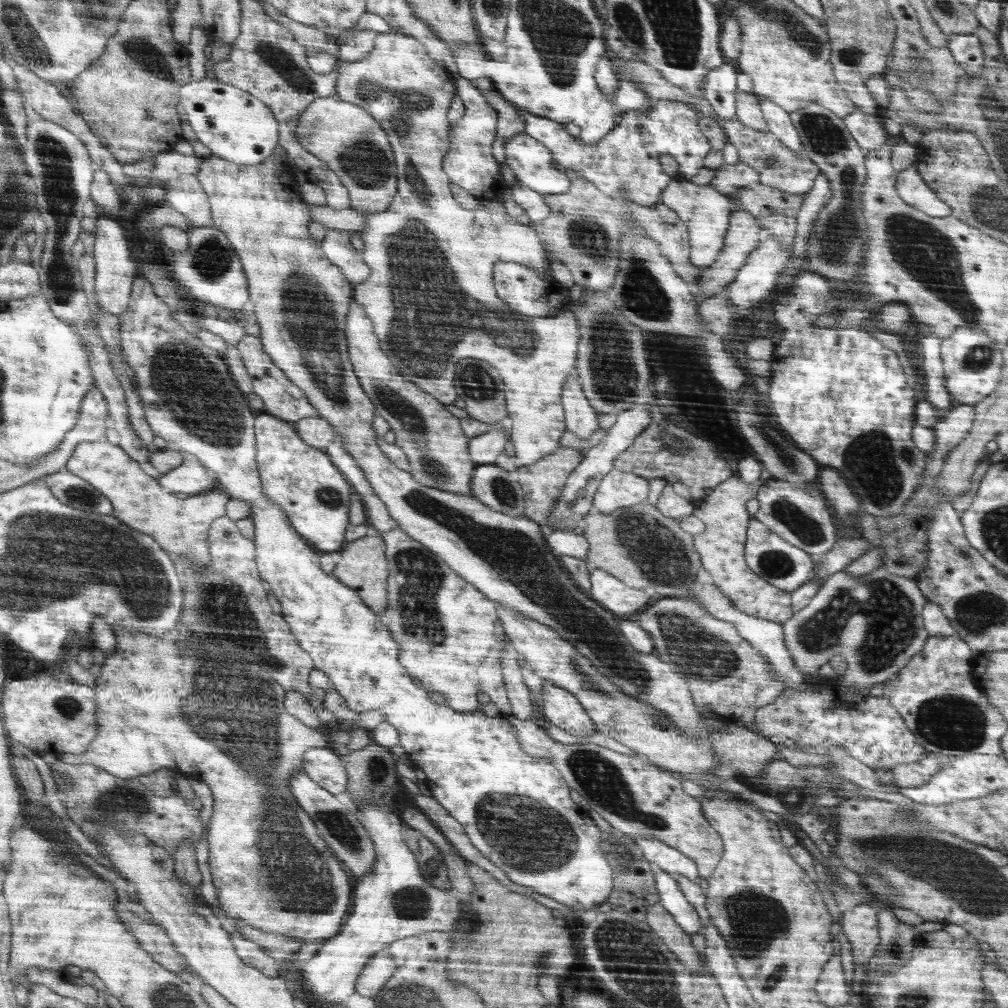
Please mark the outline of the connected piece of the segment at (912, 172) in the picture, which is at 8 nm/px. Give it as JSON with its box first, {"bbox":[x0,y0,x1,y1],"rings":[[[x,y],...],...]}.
{"bbox":[897,165,951,218],"rings":[[[910,165],[897,173],[897,192],[903,201],[914,208],[921,209],[928,216],[938,218],[951,215],[950,206],[924,183],[917,171],[917,165]]]}

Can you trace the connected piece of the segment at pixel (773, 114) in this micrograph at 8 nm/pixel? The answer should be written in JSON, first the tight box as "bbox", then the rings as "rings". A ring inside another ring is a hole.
{"bbox":[761,99,804,155],"rings":[[[762,99],[761,112],[764,114],[768,131],[774,133],[788,148],[804,155],[801,145],[801,133],[794,127],[789,112],[778,106],[773,99]]]}

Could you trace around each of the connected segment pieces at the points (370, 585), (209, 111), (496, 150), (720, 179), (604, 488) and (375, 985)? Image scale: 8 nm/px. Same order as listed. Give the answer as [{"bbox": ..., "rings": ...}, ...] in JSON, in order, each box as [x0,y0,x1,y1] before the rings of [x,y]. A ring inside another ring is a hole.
[{"bbox":[333,533,390,612],"rings":[[[374,533],[352,542],[346,542],[344,548],[340,550],[340,561],[333,572],[339,581],[356,589],[365,604],[370,604],[370,608],[378,608],[378,612],[386,610],[386,604],[389,603],[388,578],[390,572],[388,558],[385,556],[385,540],[381,534]]]},{"bbox":[181,77,278,165],"rings":[[[205,77],[189,82],[181,90],[181,106],[187,111],[186,118],[196,131],[199,140],[212,150],[212,154],[227,158],[230,162],[255,165],[264,162],[278,146],[278,122],[272,109],[253,93],[226,81]]]},{"bbox":[482,88,524,168],"rings":[[[494,88],[488,93],[482,94],[487,103],[492,105],[498,112],[498,137],[492,144],[492,155],[496,160],[496,164],[501,168],[505,161],[504,145],[509,138],[513,138],[519,132],[524,131],[524,122],[522,122],[521,114],[515,109],[515,105],[510,103]]]},{"bbox":[709,162,758,195],"rings":[[[739,162],[734,165],[723,164],[715,169],[714,178],[709,185],[722,194],[734,195],[742,187],[758,182],[758,172],[747,164]]]},{"bbox":[589,468,648,513],"rings":[[[614,468],[601,480],[597,494],[593,496],[589,513],[614,512],[619,508],[644,503],[647,500],[648,490],[648,479]]]},{"bbox":[356,952,397,997],"rings":[[[378,952],[374,960],[370,960],[366,972],[361,972],[362,980],[357,980],[356,990],[364,997],[374,997],[397,972],[397,964],[388,952]]]}]

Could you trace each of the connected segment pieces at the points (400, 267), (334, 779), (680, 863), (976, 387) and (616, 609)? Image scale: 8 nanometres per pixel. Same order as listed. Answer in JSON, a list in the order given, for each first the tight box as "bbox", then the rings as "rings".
[{"bbox":[336,32,581,467],"rings":[[[396,32],[379,33],[375,47],[370,54],[352,63],[342,62],[339,64],[339,78],[336,84],[337,94],[340,100],[350,101],[352,104],[360,105],[366,109],[378,122],[386,133],[389,134],[390,144],[394,149],[396,163],[398,168],[398,191],[393,196],[393,202],[384,212],[377,212],[367,215],[368,220],[360,232],[360,236],[364,241],[363,259],[371,268],[369,278],[362,284],[354,286],[353,300],[362,305],[365,309],[366,316],[369,316],[373,322],[374,333],[377,334],[378,341],[381,342],[381,349],[384,350],[386,357],[396,366],[397,371],[420,389],[424,389],[432,397],[436,397],[442,404],[452,405],[458,398],[453,386],[453,377],[455,374],[456,364],[462,359],[478,359],[488,362],[496,371],[500,373],[504,382],[504,396],[506,396],[506,410],[508,411],[508,429],[511,433],[512,446],[514,446],[516,465],[518,467],[532,466],[538,463],[538,460],[545,459],[560,447],[560,437],[567,429],[565,420],[564,403],[561,401],[561,393],[564,391],[566,377],[574,374],[577,365],[577,350],[580,346],[581,330],[577,324],[577,317],[574,312],[564,310],[560,313],[549,317],[527,317],[520,313],[515,313],[512,308],[496,295],[496,284],[492,282],[492,266],[498,260],[518,262],[531,266],[537,274],[545,274],[550,272],[550,263],[546,259],[545,249],[541,243],[541,239],[534,226],[531,226],[525,218],[511,219],[506,215],[504,206],[500,203],[500,199],[481,200],[481,205],[475,208],[466,208],[466,203],[458,200],[458,196],[452,198],[450,194],[450,179],[443,168],[446,159],[449,143],[449,107],[452,106],[453,96],[456,94],[455,81],[451,78],[443,68],[440,68],[434,60],[429,57],[429,53],[425,51],[425,47],[418,40],[411,36],[398,34]]]},{"bbox":[307,748,348,795],"rings":[[[311,748],[307,761],[312,780],[322,787],[334,795],[340,794],[347,788],[348,774],[341,756],[332,748]]]},{"bbox":[634,838,699,882],"rings":[[[634,838],[634,840],[650,867],[654,865],[654,868],[666,871],[670,876],[682,875],[689,880],[699,882],[698,866],[693,859],[688,858],[676,848],[670,848],[664,842],[658,842],[654,838]]]},{"bbox":[940,325,1005,406],"rings":[[[968,325],[958,328],[952,336],[942,340],[940,360],[942,360],[945,388],[952,399],[952,406],[982,403],[996,391],[1003,378],[1002,366],[1005,364],[1001,348],[998,342],[994,342],[984,332],[968,328]]]},{"bbox":[589,569,650,616],"rings":[[[594,569],[589,573],[591,580],[590,596],[610,612],[620,616],[630,616],[642,610],[650,600],[644,590],[632,590],[622,580],[604,569]]]}]

